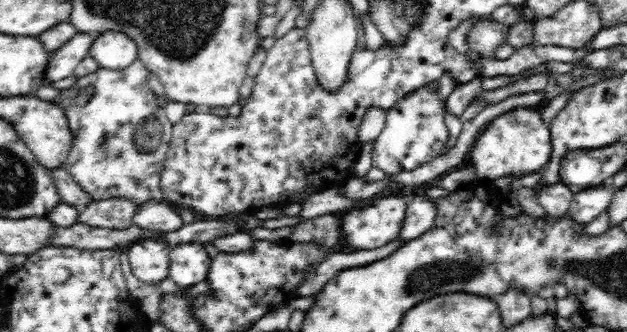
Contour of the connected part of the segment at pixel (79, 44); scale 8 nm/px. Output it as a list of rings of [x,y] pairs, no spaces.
[[[77,32],[58,50],[54,50],[48,60],[48,66],[44,70],[46,84],[49,85],[51,82],[54,84],[58,80],[73,76],[78,63],[86,58],[94,37],[95,34]]]

